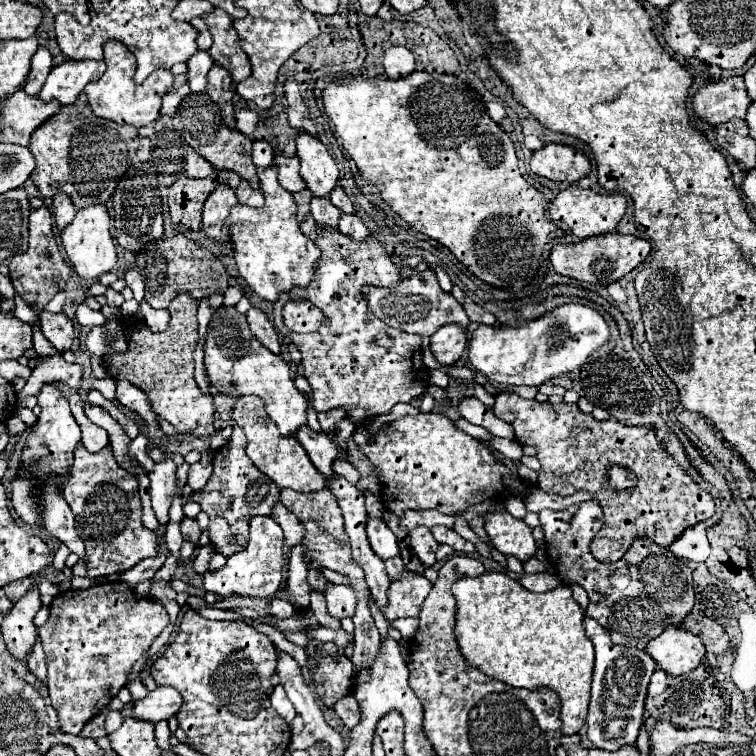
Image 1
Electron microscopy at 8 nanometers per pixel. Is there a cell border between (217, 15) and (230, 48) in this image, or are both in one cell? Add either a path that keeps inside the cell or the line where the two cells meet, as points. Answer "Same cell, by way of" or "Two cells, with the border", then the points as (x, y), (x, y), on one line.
Same cell, by way of (225, 48)

